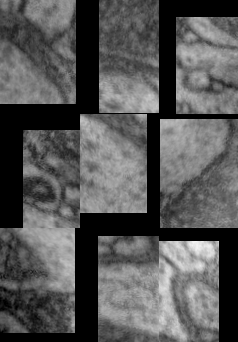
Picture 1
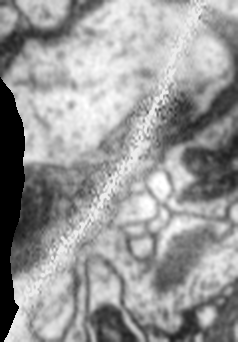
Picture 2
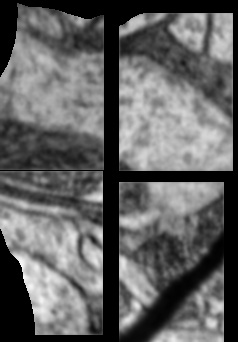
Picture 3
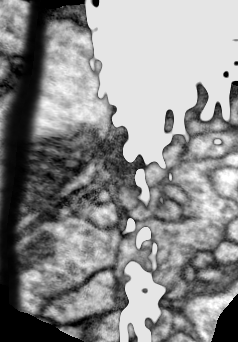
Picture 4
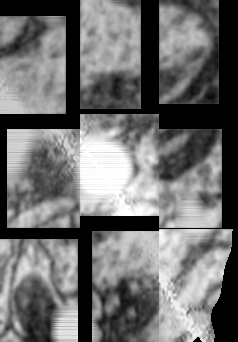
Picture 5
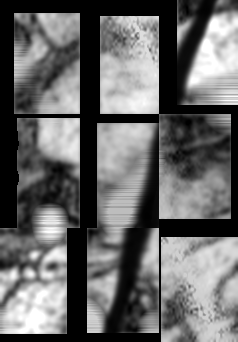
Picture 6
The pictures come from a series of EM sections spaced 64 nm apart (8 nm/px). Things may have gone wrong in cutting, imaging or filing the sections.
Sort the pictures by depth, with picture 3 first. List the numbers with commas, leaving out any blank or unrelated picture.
3, 1, 6, 4, 5, 2

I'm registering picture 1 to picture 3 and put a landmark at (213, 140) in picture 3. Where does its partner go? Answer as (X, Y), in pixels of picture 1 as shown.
(20, 94)

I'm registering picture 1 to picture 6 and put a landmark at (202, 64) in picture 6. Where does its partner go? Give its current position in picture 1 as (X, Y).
(152, 314)

